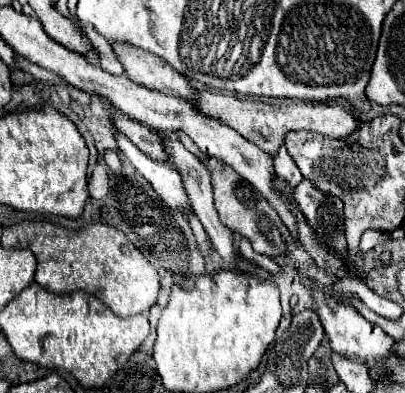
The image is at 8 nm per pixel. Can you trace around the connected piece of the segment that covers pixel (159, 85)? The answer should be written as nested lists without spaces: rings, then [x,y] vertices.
[[[111,43],[117,59],[125,67],[125,75],[139,85],[145,85],[149,89],[175,95],[181,99],[193,99],[197,95],[197,89],[173,67],[169,67],[163,59],[157,55],[151,55],[143,49],[131,47],[129,43]]]

